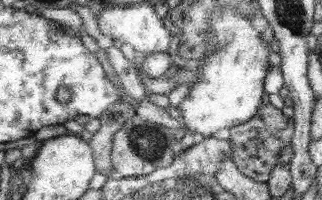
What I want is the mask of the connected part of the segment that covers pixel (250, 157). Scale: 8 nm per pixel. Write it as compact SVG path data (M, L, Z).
M270 103L262 104L260 111L250 121L242 125L228 128L230 141L234 145L233 160L244 175L262 183L267 183L272 177L274 168L280 161L282 149L292 143L295 134L295 119L282 113L282 108L274 107Z

